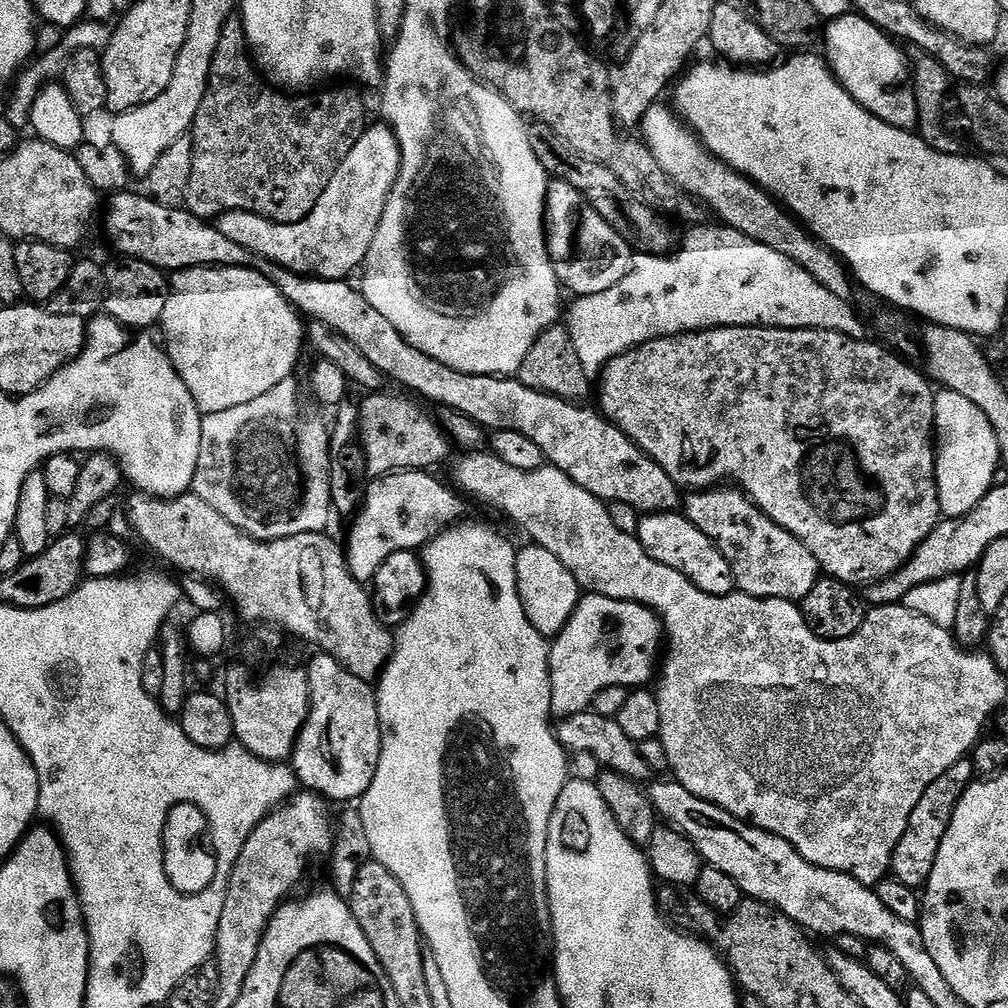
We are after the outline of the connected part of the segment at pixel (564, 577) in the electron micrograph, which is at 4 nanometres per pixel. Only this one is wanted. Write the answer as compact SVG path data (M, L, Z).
M527 546L520 548L516 554L516 585L522 602L522 610L526 610L526 618L530 618L530 626L538 630L546 638L554 638L570 622L576 605L580 603L582 589L580 584L570 574L550 550Z

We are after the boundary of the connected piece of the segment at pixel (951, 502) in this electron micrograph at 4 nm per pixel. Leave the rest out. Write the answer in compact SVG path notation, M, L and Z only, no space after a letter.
M940 390L934 402L934 440L938 445L936 454L936 485L940 499L940 511L945 517L965 516L997 483L996 471L1002 468L1000 447L990 426L990 418L957 392Z

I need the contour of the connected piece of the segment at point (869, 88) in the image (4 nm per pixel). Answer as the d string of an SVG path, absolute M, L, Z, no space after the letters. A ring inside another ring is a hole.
M849 14L827 25L822 44L828 47L826 63L832 75L866 111L895 128L917 127L918 102L912 89L910 60L900 53L901 45L897 41L863 16Z

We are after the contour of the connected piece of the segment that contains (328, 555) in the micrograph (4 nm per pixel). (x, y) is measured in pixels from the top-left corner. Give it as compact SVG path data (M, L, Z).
M139 490L131 493L133 496L128 500L128 518L131 526L136 530L141 540L164 561L174 566L176 569L186 572L185 575L193 576L199 579L206 579L213 582L221 593L236 607L236 612L244 620L249 620L253 626L275 626L277 629L287 631L292 636L297 636L300 640L305 640L308 644L313 644L316 650L319 650L325 656L333 656L342 666L346 666L346 670L350 670L350 674L354 674L358 678L369 682L375 681L384 668L388 665L388 659L392 656L392 646L394 643L393 633L387 624L382 623L376 617L376 611L372 609L372 598L369 589L365 587L361 581L354 578L354 574L350 574L348 569L348 558L345 549L335 540L334 537L328 536L327 531L311 532L310 534L294 534L290 538L282 538L281 540L256 540L252 536L248 536L242 530L238 530L238 526L234 526L234 522L229 522L226 518L222 518L210 503L204 502L202 498L195 494L185 494L182 496L148 496Z

